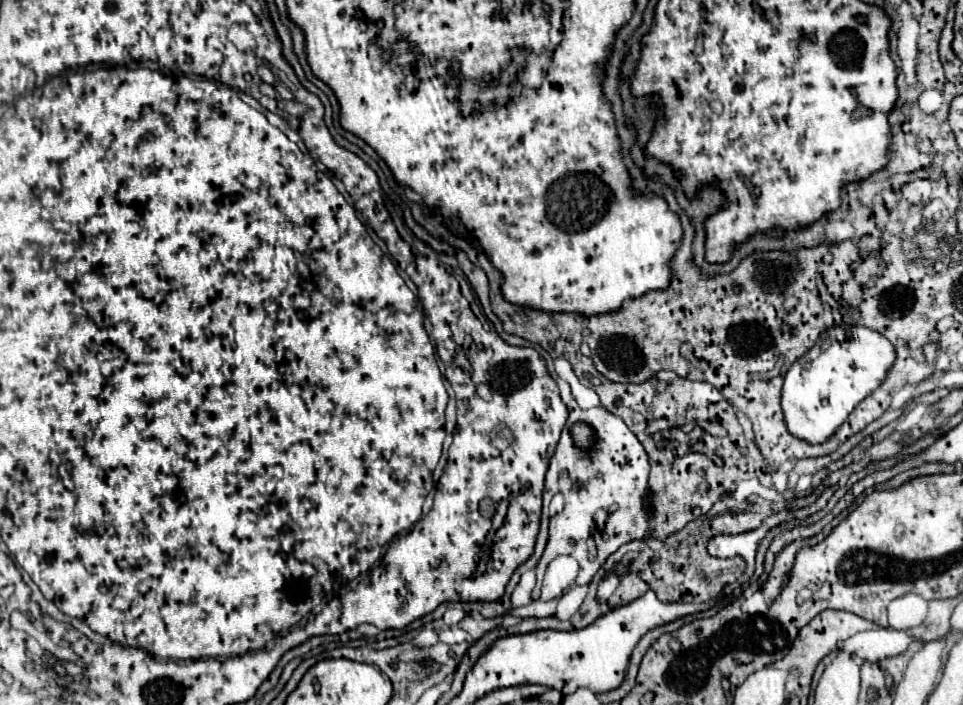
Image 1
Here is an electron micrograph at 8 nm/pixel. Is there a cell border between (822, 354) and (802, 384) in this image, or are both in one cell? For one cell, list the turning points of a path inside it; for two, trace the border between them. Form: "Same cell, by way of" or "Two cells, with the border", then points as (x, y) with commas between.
Same cell, by way of (820, 374)

